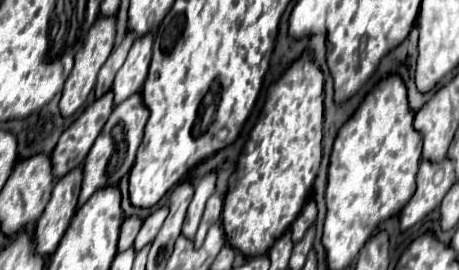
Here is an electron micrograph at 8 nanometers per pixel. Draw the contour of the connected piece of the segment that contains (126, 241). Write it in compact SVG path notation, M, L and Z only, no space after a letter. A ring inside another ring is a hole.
M132 215L132 217L126 217L126 219L124 219L124 223L122 223L122 227L120 227L118 251L124 251L124 249L132 247L134 237L136 237L136 233L140 231L140 225L142 225L142 221L140 221L136 215Z

